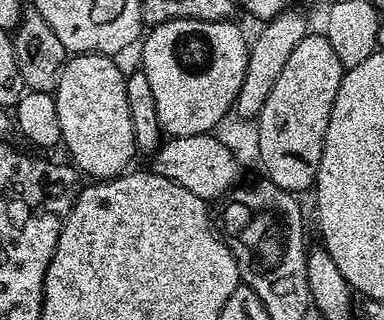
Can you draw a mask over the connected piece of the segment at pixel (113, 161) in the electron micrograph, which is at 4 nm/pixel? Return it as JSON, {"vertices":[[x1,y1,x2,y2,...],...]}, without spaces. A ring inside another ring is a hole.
{"vertices":[[80,53,71,56,62,66,58,85,53,89,56,115,60,115,62,145,70,152,69,160,90,179,121,177,131,168,130,160,136,157,132,135,132,115,128,111,126,73,113,56,105,53]]}

